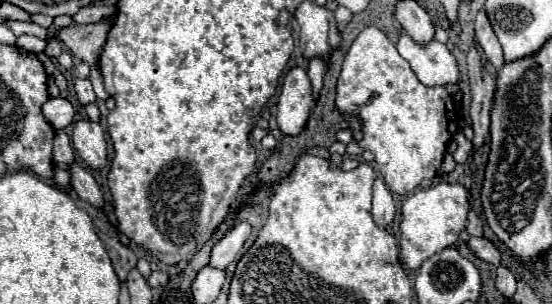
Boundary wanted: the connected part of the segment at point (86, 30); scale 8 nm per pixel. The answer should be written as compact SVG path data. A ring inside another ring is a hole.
M98 22L88 26L72 24L68 28L60 28L60 34L54 34L54 38L60 36L60 40L70 48L70 52L76 58L82 58L88 64L96 64L104 48L108 30L110 30L108 22Z

